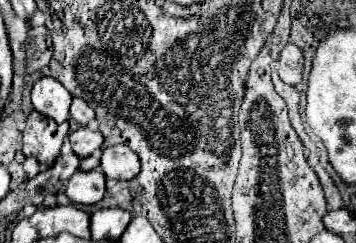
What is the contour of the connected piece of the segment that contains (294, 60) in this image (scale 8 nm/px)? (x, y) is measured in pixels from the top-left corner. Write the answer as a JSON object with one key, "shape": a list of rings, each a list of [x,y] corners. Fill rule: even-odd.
{"shape":[[[286,44],[280,52],[278,60],[278,72],[282,82],[296,86],[302,80],[302,50],[294,44]]]}

